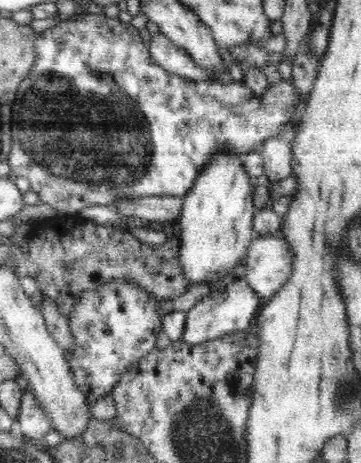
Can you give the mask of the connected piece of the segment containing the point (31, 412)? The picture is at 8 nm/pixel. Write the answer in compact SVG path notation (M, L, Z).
M27 389L23 391L17 421L20 424L20 432L30 439L42 440L44 435L51 431L46 411L42 409L36 396Z

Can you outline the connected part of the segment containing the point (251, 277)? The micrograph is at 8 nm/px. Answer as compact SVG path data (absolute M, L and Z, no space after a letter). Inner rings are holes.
M255 236L248 245L244 279L263 300L272 299L292 274L294 255L282 236Z

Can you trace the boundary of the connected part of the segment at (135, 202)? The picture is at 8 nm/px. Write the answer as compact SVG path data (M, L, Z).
M162 195L122 199L115 204L114 210L123 216L140 217L152 225L171 232L171 227L178 223L181 215L183 197Z

